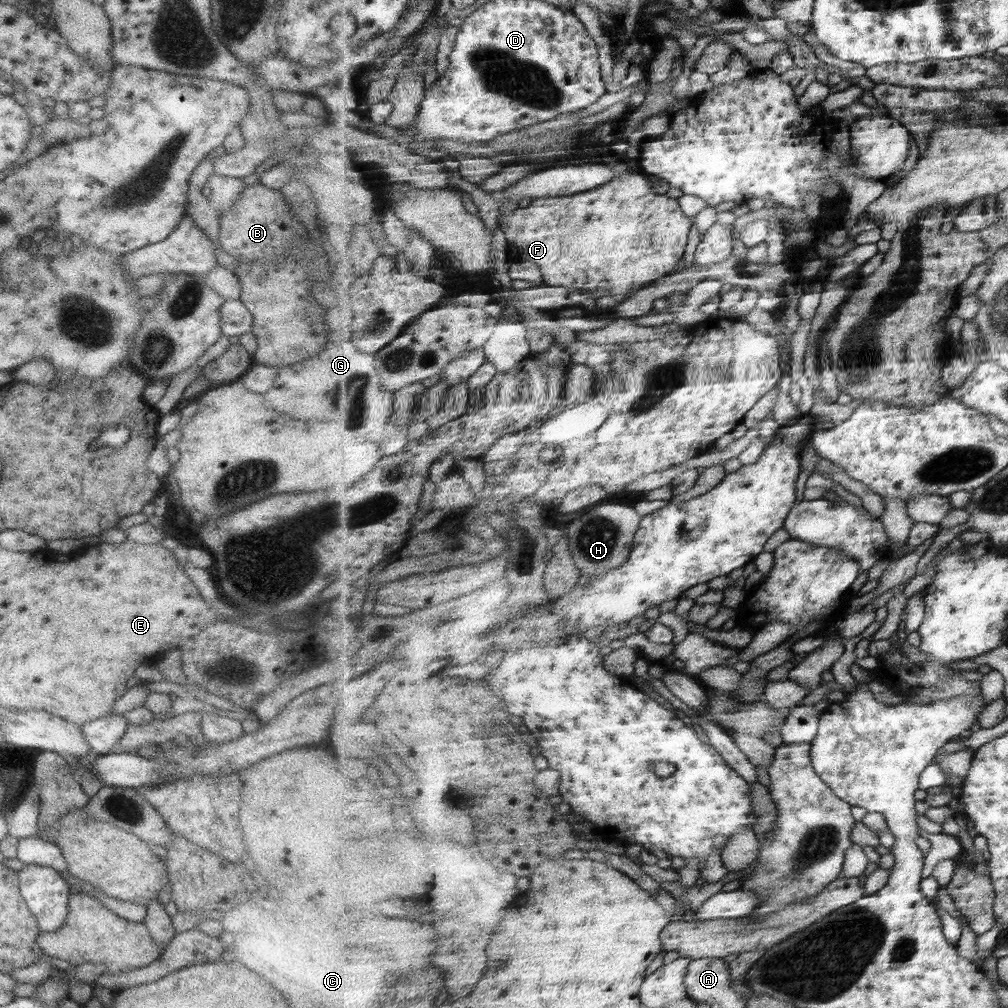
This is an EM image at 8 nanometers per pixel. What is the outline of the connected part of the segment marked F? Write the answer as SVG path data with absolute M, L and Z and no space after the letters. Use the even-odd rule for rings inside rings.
M624 169L601 187L563 198L535 198L527 208L517 208L512 214L498 218L498 226L506 235L509 262L515 264L515 268L509 270L513 280L537 280L539 285L551 283L555 287L579 288L596 299L641 291L673 273L686 254L694 222L685 216L677 198L673 200L653 192L642 171L629 173Z

